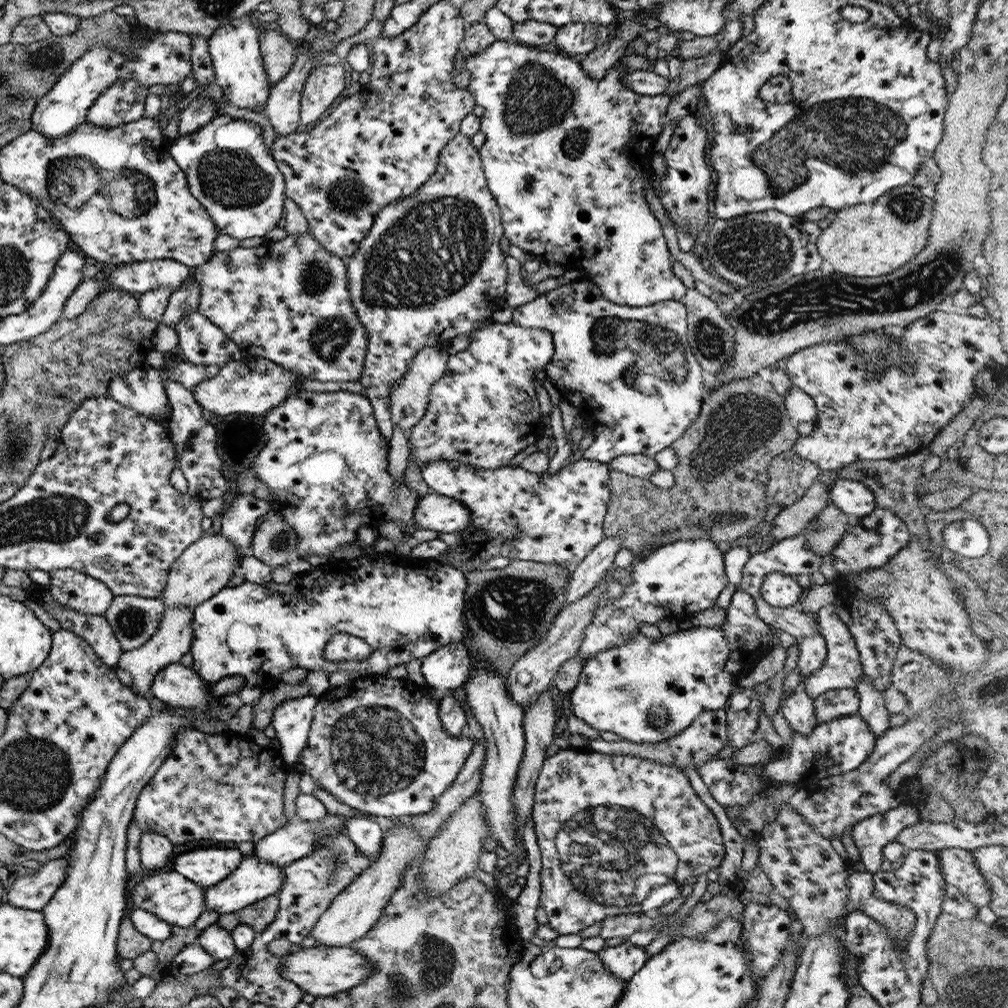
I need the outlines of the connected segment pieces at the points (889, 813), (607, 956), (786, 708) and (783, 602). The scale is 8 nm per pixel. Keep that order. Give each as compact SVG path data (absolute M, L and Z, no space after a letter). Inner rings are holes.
M897 805L855 823L851 829L851 838L864 870L871 874L876 873L881 864L880 852L883 845L891 842L900 830L915 822L918 822L917 812L911 806Z
M625 942L619 946L611 946L596 953L605 971L619 979L629 979L647 962L644 948L638 948Z
M801 686L785 699L781 714L792 731L800 736L809 736L818 724L813 716L813 701Z
M771 572L764 576L760 585L760 595L764 604L779 610L790 610L803 597L803 589L793 576Z

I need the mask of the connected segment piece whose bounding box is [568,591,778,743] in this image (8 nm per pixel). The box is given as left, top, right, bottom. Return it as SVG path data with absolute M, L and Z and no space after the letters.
M741 591L733 593L725 613L723 629L691 625L661 635L656 641L642 633L635 633L620 645L599 651L593 658L586 660L580 670L570 692L569 714L597 731L613 732L625 741L656 743L679 734L704 711L722 709L731 691L738 686L738 677L754 660L778 644L775 630L756 615L754 600L749 594Z

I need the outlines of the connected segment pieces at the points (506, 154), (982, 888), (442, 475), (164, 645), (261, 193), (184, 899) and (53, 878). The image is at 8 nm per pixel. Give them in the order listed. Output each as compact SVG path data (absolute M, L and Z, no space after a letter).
M493 41L486 49L465 57L465 68L470 74L466 89L469 90L473 101L483 108L483 114L480 116L480 132L484 134L485 141L478 150L481 168L486 178L486 185L499 207L502 235L507 238L507 242L511 246L517 246L519 250L531 253L539 261L556 262L564 266L565 270L580 268L583 270L583 277L597 283L603 298L609 302L621 306L639 307L649 306L655 302L681 300L687 288L673 274L670 265L672 259L665 246L661 227L643 197L645 178L651 178L647 160L653 156L651 150L653 142L659 138L663 129L662 116L670 102L669 96L667 94L637 95L629 90L627 83L622 81L622 76L628 71L621 65L619 59L607 70L603 78L593 80L584 74L577 61L565 54L539 51L525 44L517 45L511 41Z
M946 848L938 850L936 855L946 884L959 889L975 909L989 906L988 886L978 873L971 850Z
M577 456L568 466L555 474L533 474L520 467L502 467L484 470L455 461L431 461L421 468L421 478L427 484L428 493L449 497L467 507L470 513L468 525L459 531L459 540L446 549L451 556L447 563L464 571L485 570L483 563L491 556L503 556L509 561L530 561L540 565L551 564L572 570L584 560L584 556L603 538L602 518L609 501L605 463L585 460Z
M164 607L157 630L141 646L123 651L115 668L120 668L133 678L130 688L136 695L150 689L152 676L168 664L177 663L180 656L188 652L192 639L192 616L194 607Z
M219 114L189 134L177 135L168 151L185 173L191 196L207 211L220 233L242 241L263 237L282 224L284 176L263 145L259 125Z
M159 869L143 872L141 876L130 878L126 886L126 898L131 900L133 909L142 909L151 912L159 921L167 922L167 925L189 927L205 910L203 905L204 889L193 881L176 873L173 869L166 871Z
M65 857L51 859L34 872L15 878L7 892L7 904L15 908L41 911L66 877Z

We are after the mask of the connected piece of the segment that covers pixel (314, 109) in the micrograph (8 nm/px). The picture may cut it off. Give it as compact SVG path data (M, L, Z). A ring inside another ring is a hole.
M335 62L335 66L319 65L310 70L300 93L300 124L319 121L321 114L335 102L345 89L345 70Z

